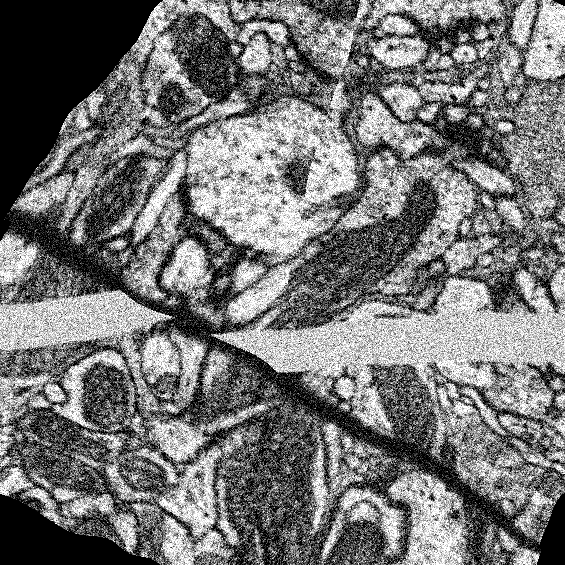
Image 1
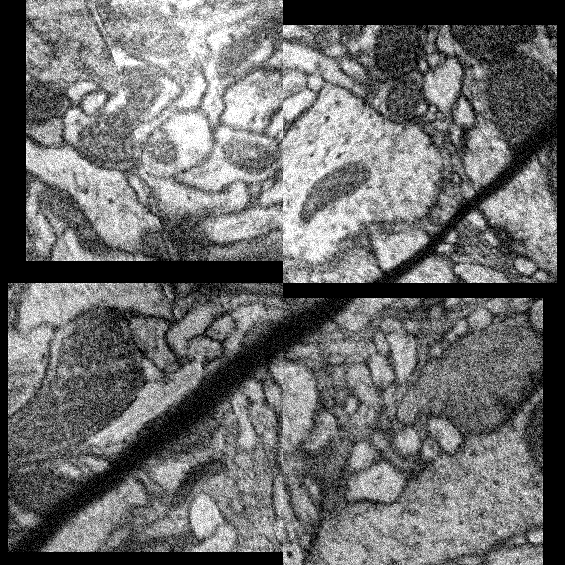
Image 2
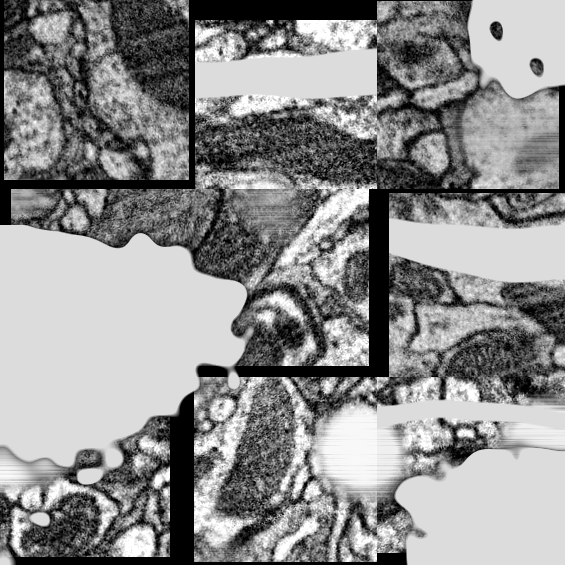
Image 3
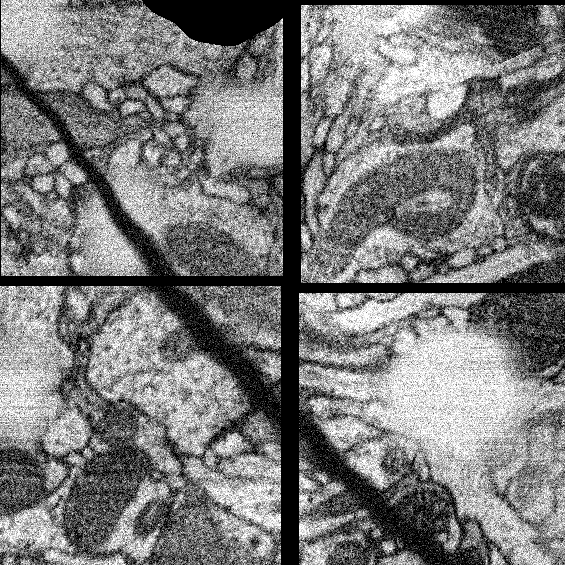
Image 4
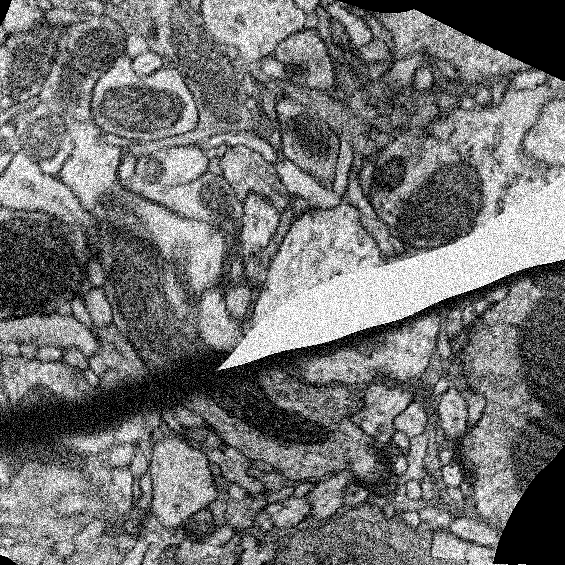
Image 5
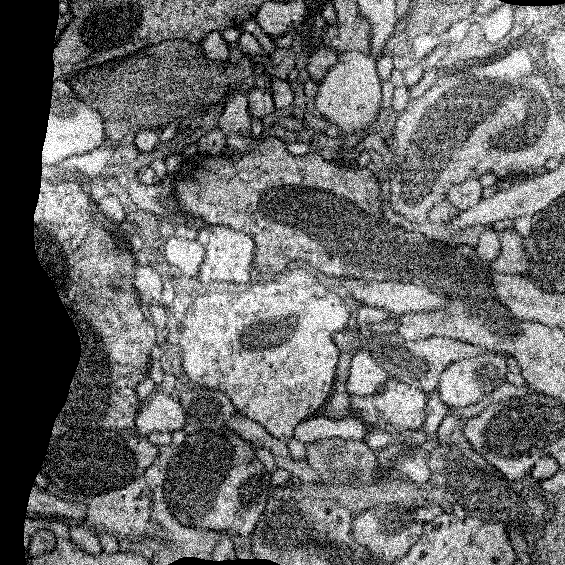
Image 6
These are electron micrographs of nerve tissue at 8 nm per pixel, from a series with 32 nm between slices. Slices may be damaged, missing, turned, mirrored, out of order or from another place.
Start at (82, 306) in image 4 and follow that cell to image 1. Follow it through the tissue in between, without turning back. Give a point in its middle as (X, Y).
(392, 52)

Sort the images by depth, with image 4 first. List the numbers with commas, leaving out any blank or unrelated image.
4, 2, 6, 3, 5, 1

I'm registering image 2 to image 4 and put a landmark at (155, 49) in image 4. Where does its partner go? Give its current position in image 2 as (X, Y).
(411, 519)

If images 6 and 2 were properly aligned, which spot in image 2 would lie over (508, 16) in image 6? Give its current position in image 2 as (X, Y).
(196, 525)

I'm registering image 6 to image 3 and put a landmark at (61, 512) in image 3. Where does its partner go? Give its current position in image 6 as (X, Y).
(522, 444)

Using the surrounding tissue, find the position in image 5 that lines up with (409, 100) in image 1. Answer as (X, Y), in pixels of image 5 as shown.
(411, 425)

